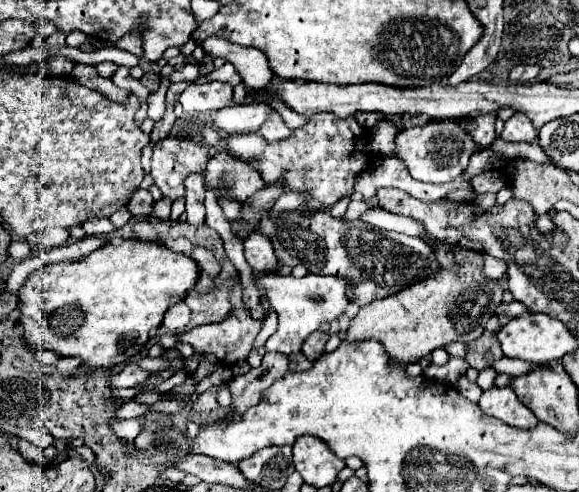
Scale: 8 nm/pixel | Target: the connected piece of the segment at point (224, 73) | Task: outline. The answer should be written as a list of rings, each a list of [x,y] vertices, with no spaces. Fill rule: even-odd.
[[[226,63],[226,67],[220,67],[216,71],[212,71],[210,75],[198,77],[194,83],[208,83],[210,81],[228,81],[230,85],[238,85],[240,83],[240,75],[236,71],[236,67],[232,63]]]

